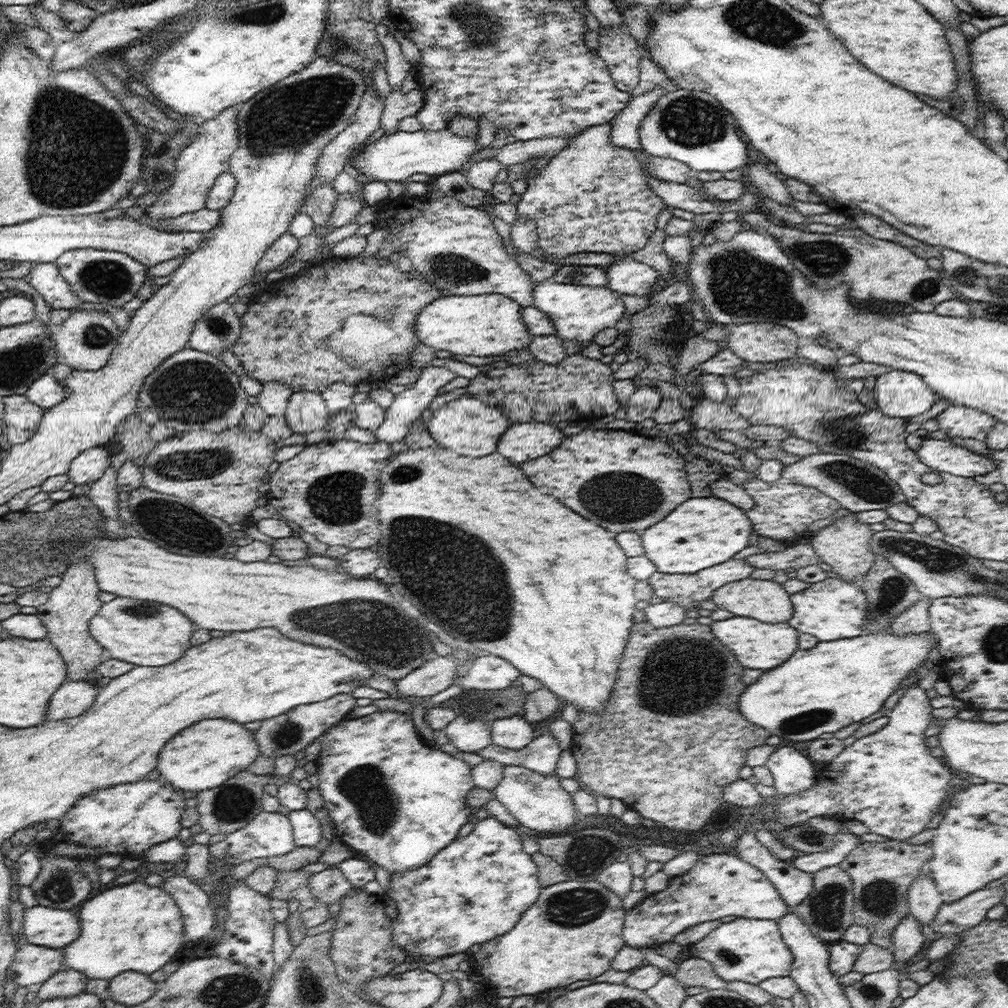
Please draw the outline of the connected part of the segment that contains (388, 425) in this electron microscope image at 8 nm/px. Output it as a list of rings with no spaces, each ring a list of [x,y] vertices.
[[[424,367],[414,383],[400,394],[395,394],[394,403],[385,411],[383,424],[374,431],[378,441],[388,444],[404,442],[414,422],[420,421],[442,386],[457,375],[446,367]]]

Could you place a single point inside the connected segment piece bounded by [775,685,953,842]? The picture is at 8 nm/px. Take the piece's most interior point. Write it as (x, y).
(888, 780)

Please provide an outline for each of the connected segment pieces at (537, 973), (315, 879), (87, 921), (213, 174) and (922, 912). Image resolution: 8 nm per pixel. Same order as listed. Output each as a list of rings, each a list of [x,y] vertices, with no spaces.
[[[596,880],[576,881],[552,884],[542,888],[538,900],[527,912],[524,912],[521,920],[504,934],[486,944],[478,952],[472,954],[468,968],[480,970],[480,974],[489,979],[490,984],[496,987],[498,997],[545,995],[552,988],[568,986],[578,980],[590,980],[606,970],[611,969],[612,961],[616,954],[625,946],[622,931],[624,927],[626,911],[620,896],[606,888]]]
[[[331,866],[310,878],[312,895],[330,907],[346,897],[352,889],[350,882],[342,875],[338,866]]]
[[[134,881],[131,884],[110,888],[92,900],[84,902],[80,912],[80,936],[70,946],[64,948],[63,966],[83,972],[89,979],[110,980],[121,972],[135,970],[151,975],[166,963],[173,961],[174,955],[184,944],[184,925],[180,907],[172,895],[161,887],[150,887],[145,882]]]
[[[240,104],[225,108],[218,116],[207,121],[200,121],[198,136],[180,152],[175,162],[175,176],[173,183],[160,193],[158,199],[146,209],[146,216],[149,219],[163,220],[166,227],[164,231],[174,231],[169,224],[170,219],[182,216],[184,213],[196,212],[206,206],[209,190],[213,182],[229,170],[232,153],[238,148],[239,132],[237,116]]]
[[[930,875],[916,877],[908,893],[910,916],[918,919],[918,922],[924,927],[925,933],[931,932],[929,931],[931,922],[943,904],[933,878]]]

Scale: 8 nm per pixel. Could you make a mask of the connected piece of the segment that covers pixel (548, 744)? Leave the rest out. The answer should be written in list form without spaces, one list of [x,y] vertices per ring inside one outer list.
[[[548,728],[540,729],[538,732],[540,735],[520,750],[490,744],[481,748],[477,754],[483,758],[497,760],[505,766],[523,766],[544,776],[554,774],[563,750]]]

